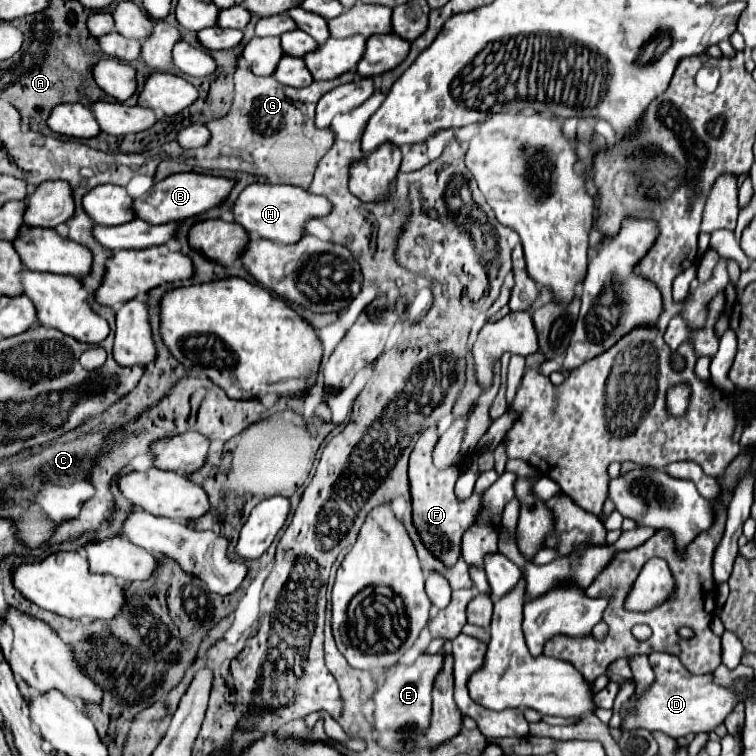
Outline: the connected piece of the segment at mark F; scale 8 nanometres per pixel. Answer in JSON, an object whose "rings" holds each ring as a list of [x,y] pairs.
{"rings":[[[435,427],[427,429],[421,439],[417,441],[411,459],[409,459],[409,481],[411,481],[411,497],[413,497],[413,521],[415,527],[419,529],[425,545],[437,555],[441,557],[447,565],[453,565],[461,553],[461,537],[465,533],[465,529],[473,523],[473,515],[477,513],[479,505],[481,505],[481,495],[473,493],[467,501],[459,503],[455,499],[453,487],[459,475],[459,463],[455,463],[453,467],[449,467],[447,471],[437,471],[431,459],[435,441],[437,441],[439,433]]]}

